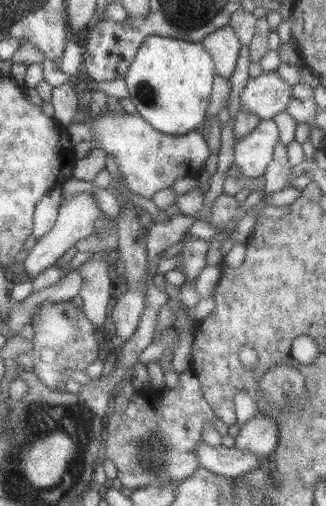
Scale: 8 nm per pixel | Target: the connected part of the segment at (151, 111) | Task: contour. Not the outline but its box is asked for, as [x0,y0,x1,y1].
[124,36,215,136]

